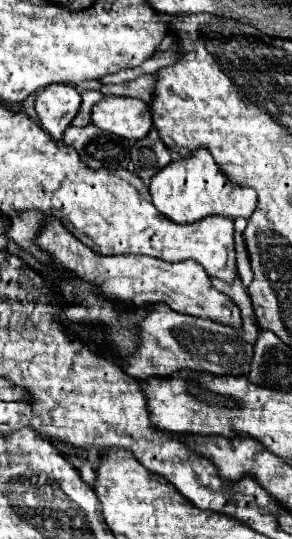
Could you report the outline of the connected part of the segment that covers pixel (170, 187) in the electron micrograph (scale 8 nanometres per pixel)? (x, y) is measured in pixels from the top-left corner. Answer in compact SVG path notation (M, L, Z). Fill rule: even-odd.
M197 150L195 154L191 154L189 158L179 158L173 160L169 166L165 166L163 170L159 170L149 184L149 192L152 202L157 210L163 210L163 198L171 198L169 210L165 208L165 216L173 222L193 222L193 220L201 220L203 216L227 216L227 218L249 218L255 208L257 208L257 192L251 188L241 188L235 186L231 182L227 182L227 178L223 176L223 172L217 168L217 164L213 164L213 158L207 150ZM193 192L201 192L201 198L197 198L197 202L193 202Z

